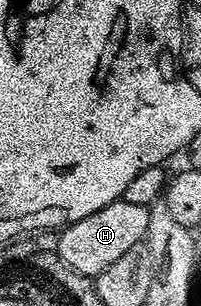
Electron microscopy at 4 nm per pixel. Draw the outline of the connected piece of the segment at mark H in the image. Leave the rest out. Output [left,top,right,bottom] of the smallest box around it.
[55,199,150,279]

